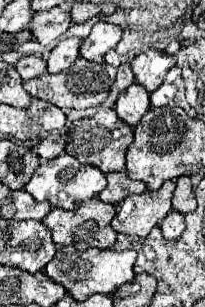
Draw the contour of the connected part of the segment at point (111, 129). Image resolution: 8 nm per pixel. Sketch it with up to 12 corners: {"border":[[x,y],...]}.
{"border":[[104,109],[72,123],[66,153],[124,171],[132,127]]}

